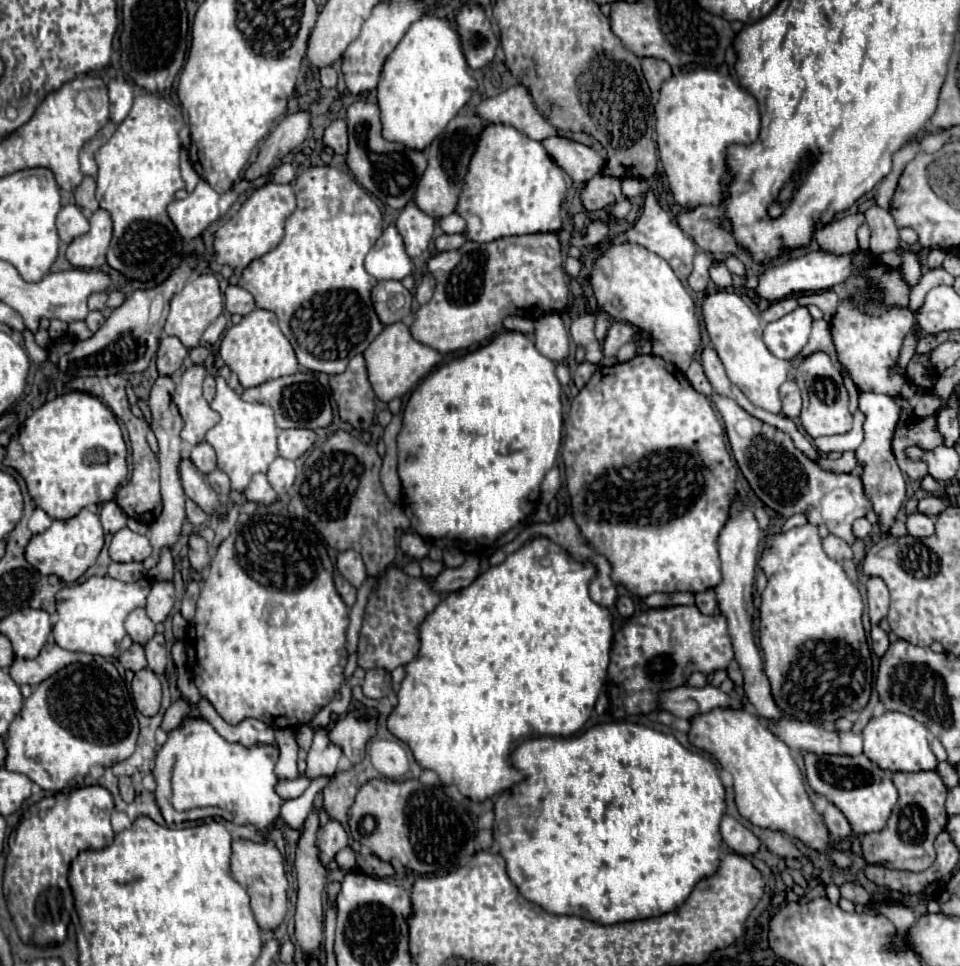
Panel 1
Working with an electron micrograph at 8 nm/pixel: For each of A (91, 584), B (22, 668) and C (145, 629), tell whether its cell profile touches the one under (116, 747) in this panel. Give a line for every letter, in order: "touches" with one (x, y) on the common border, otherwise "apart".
A: touches (103, 656)
B: touches (62, 669)
C: apart

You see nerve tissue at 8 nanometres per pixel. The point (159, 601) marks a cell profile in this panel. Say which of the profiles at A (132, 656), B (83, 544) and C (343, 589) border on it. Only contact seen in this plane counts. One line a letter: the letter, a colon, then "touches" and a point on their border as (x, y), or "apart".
A: apart
B: apart
C: apart

